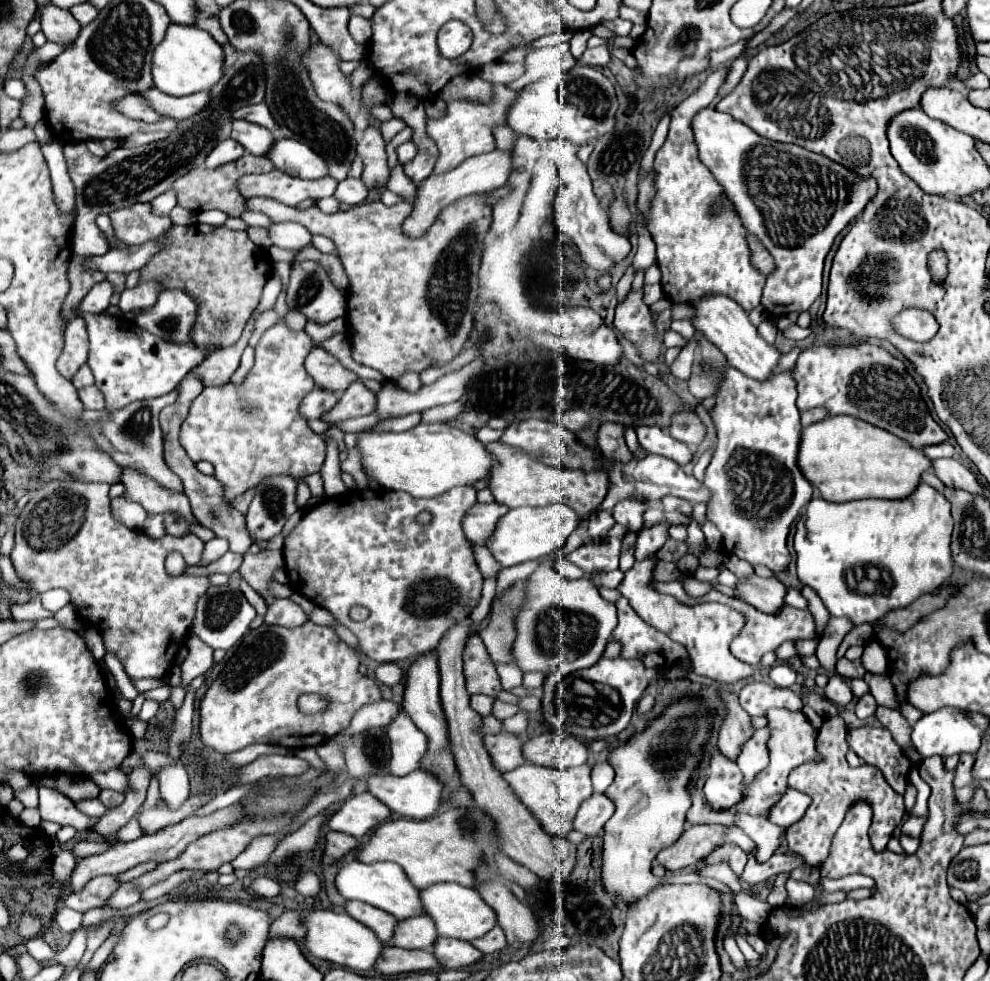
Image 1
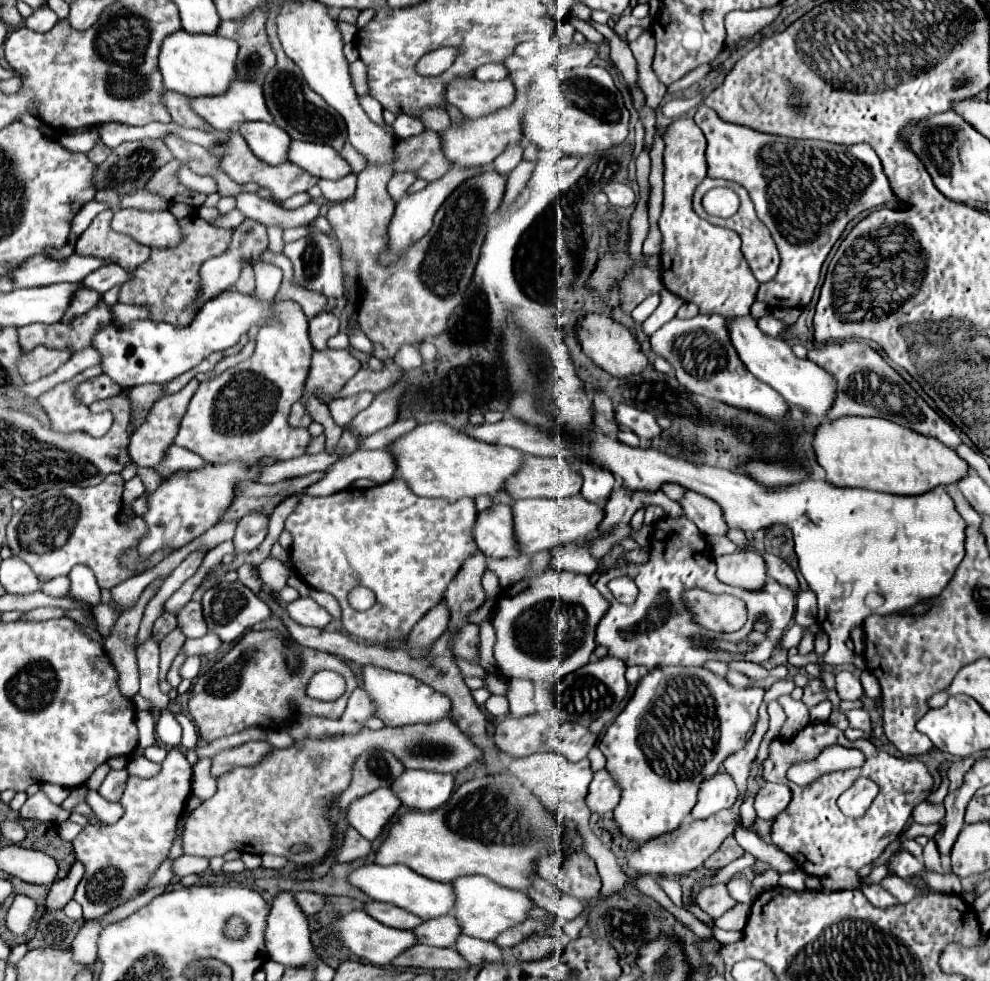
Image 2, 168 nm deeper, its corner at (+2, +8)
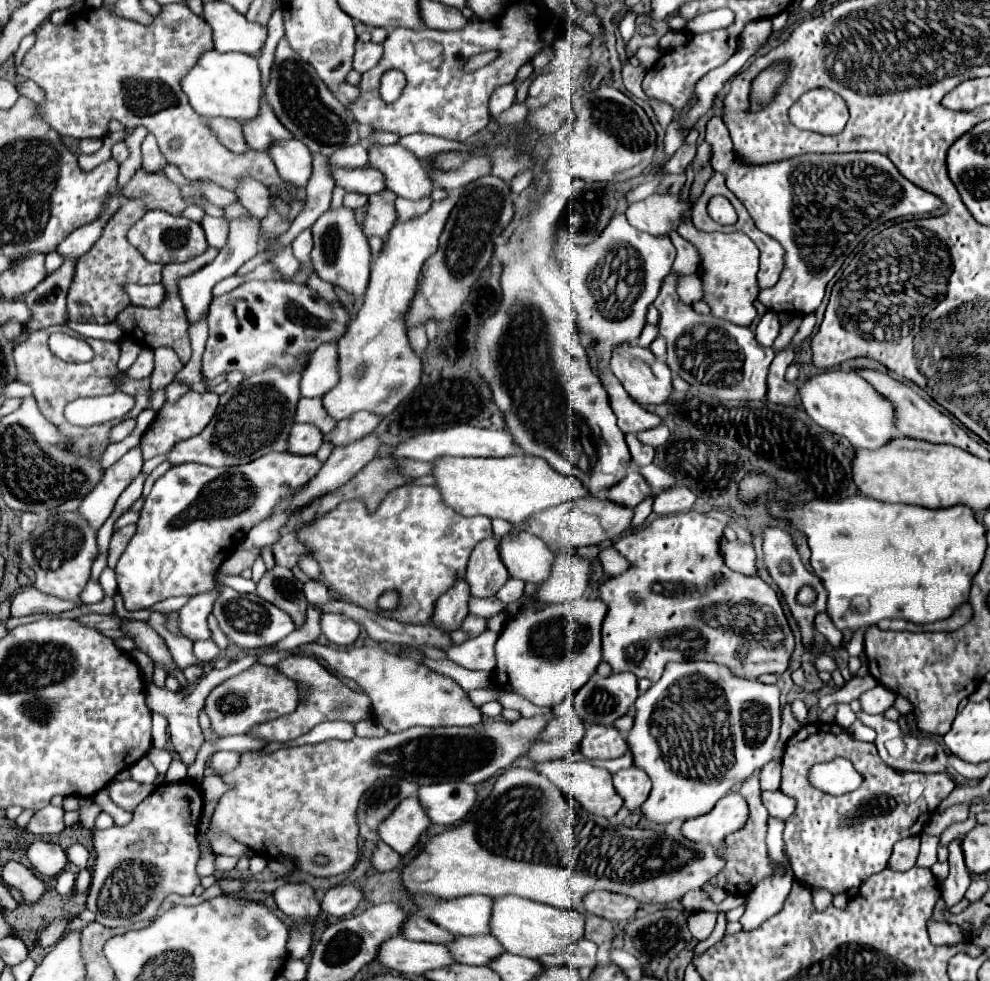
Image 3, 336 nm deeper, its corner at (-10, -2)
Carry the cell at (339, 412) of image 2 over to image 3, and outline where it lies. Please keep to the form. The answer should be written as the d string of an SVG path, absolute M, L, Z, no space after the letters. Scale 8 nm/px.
M358 412L350 418L344 418L338 422L338 426L324 436L326 442L332 442L334 446L340 446L340 444L348 444L348 442L354 442L358 438L362 438L364 434L372 432L378 424L380 424L382 416L374 414L374 412Z

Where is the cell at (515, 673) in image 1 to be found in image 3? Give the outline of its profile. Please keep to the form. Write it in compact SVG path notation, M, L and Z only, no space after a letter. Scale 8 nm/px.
M484 630L480 636L466 640L464 644L456 648L444 650L448 660L468 668L468 670L484 670L484 672L494 672L496 668L496 652L494 644L498 640L498 632Z

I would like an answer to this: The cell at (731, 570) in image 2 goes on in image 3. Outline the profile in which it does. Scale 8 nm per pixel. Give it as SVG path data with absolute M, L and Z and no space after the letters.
M728 542L722 550L724 562L730 570L744 576L760 576L756 564L756 552L752 546L740 546L740 542Z

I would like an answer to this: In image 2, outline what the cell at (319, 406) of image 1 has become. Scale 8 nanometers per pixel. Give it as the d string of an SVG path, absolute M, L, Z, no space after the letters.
M296 402L296 404L292 406L292 410L290 410L290 418L288 418L288 424L294 426L294 428L308 428L308 426L312 424L312 418L308 416L306 408L304 408L300 402Z

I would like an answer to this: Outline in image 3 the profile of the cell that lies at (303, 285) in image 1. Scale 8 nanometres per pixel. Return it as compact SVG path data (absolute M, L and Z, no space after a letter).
M342 206L338 210L324 212L314 222L312 236L314 236L314 248L310 252L310 262L314 272L324 282L330 282L332 286L342 288L354 298L364 296L368 286L368 276L370 276L370 246L354 218L354 210Z

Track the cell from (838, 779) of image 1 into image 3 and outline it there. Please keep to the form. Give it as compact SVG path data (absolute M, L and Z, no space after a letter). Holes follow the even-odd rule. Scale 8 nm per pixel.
M810 722L786 744L780 790L796 800L796 812L788 818L784 828L784 844L796 880L840 894L858 888L872 874L882 872L892 854L892 846L916 834L914 824L926 824L928 816L934 814L940 802L954 790L954 782L944 772L922 774L894 770L882 762L874 744L852 740L838 724ZM837 757L858 762L860 774L864 776L862 786L852 794L830 796L806 782L806 770L812 764Z

